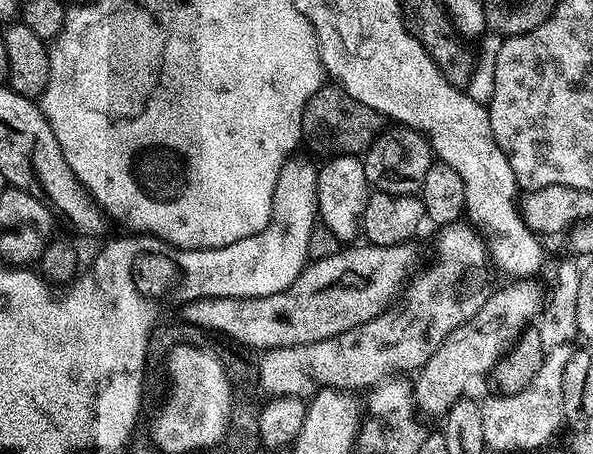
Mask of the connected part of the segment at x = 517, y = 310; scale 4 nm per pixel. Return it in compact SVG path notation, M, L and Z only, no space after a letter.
M513 279L502 289L494 288L487 303L483 303L483 307L479 307L479 311L475 311L463 327L455 327L455 331L439 343L439 351L435 351L435 355L431 355L416 374L414 396L420 408L422 405L429 413L448 414L451 406L460 397L466 396L468 389L465 388L472 383L473 377L492 374L495 363L512 349L543 308L543 291L541 295L541 289L535 282L529 279L522 283Z

